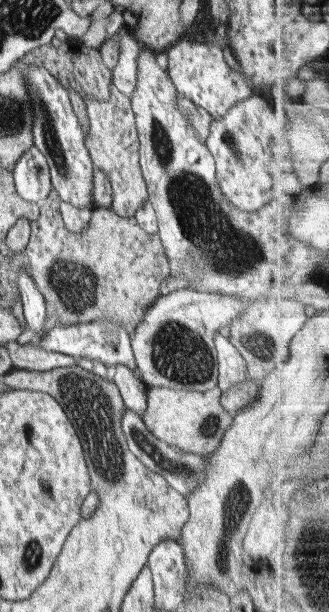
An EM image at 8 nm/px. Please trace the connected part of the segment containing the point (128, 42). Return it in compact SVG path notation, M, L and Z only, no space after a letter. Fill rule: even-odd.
M125 29L117 35L121 42L119 59L111 70L112 84L116 86L122 94L132 97L136 89L136 77L139 69L137 58L141 48L131 33Z

